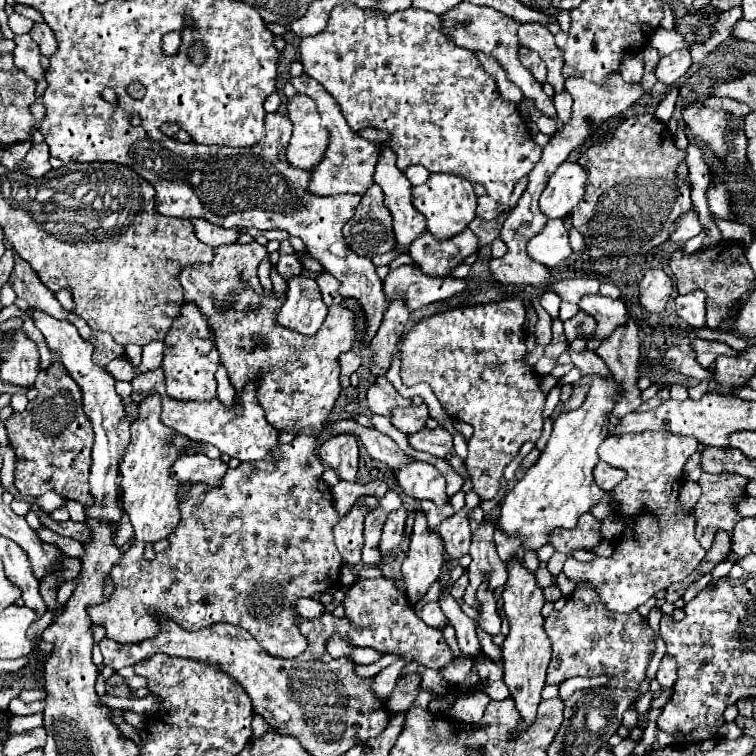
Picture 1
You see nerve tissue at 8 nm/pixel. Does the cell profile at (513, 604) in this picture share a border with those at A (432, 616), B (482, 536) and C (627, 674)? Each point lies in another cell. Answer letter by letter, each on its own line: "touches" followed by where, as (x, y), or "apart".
A: apart
B: touches (507, 575)
C: touches (551, 651)

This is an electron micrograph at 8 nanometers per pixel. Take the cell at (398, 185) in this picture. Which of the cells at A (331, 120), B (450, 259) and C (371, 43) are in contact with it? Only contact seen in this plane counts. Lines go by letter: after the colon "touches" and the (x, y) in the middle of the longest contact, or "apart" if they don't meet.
A: touches (375, 167)
B: touches (414, 240)
C: touches (395, 159)

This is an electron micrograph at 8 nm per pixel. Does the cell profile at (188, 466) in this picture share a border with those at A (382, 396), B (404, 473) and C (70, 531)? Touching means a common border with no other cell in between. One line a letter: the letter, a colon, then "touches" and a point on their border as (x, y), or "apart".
A: apart
B: apart
C: apart

